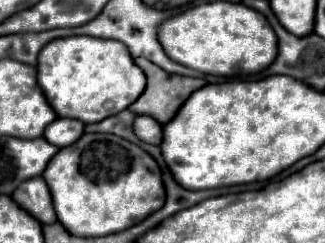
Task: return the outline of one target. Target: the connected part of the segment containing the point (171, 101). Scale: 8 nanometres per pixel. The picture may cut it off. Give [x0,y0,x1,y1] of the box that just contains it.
[130,58,206,124]

